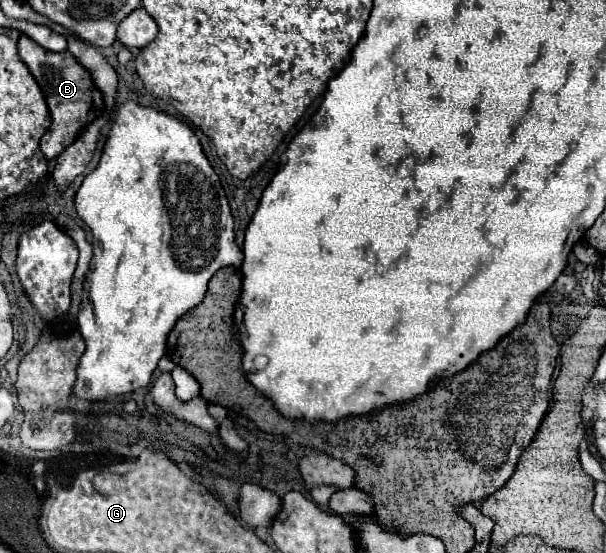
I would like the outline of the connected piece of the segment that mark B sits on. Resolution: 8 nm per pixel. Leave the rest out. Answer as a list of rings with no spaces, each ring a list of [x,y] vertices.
[[[22,33],[18,39],[18,53],[22,61],[28,65],[34,79],[38,81],[50,107],[52,127],[46,131],[46,135],[40,141],[40,149],[50,161],[56,155],[60,155],[68,145],[72,145],[84,127],[94,123],[104,113],[104,99],[102,93],[94,87],[90,73],[72,57],[70,51],[52,53]]]

